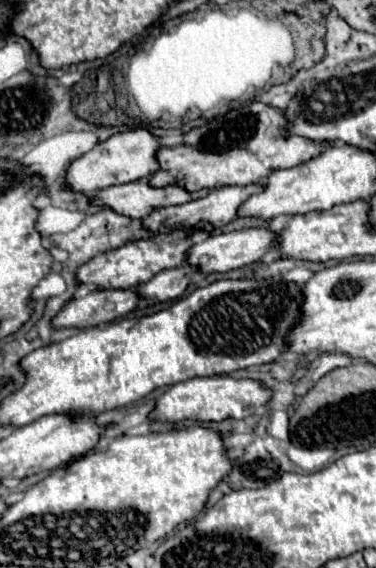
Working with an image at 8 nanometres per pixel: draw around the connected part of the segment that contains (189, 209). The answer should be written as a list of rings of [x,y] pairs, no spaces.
[[[251,184],[251,186],[219,186],[215,190],[211,190],[205,198],[201,200],[191,200],[187,204],[181,206],[169,206],[163,210],[155,210],[151,212],[147,218],[143,218],[143,224],[153,230],[153,232],[163,232],[163,230],[175,230],[175,228],[195,228],[199,222],[209,222],[213,228],[221,228],[233,220],[239,218],[239,206],[253,194],[261,192],[263,184]]]

